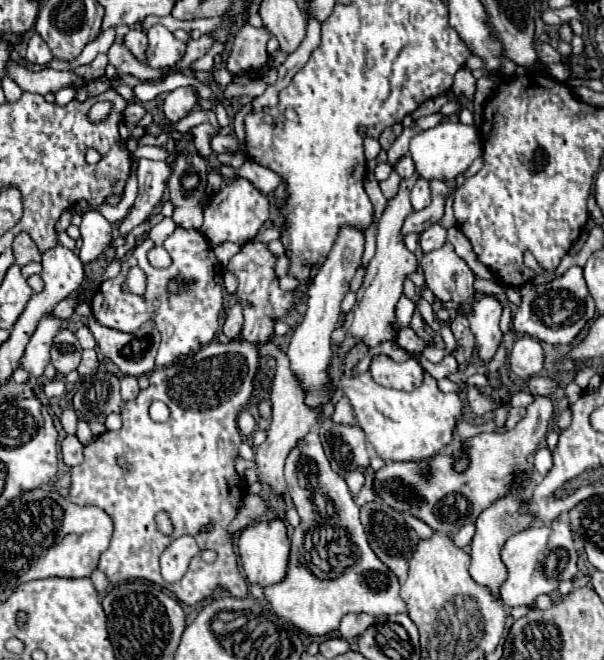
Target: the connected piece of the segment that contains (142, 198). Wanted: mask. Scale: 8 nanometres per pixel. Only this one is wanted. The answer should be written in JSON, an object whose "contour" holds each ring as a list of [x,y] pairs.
{"contour":[[[140,159],[138,163],[138,195],[128,211],[128,215],[120,221],[120,233],[126,237],[134,227],[148,221],[156,203],[164,195],[164,183],[170,177],[170,163]]]}

